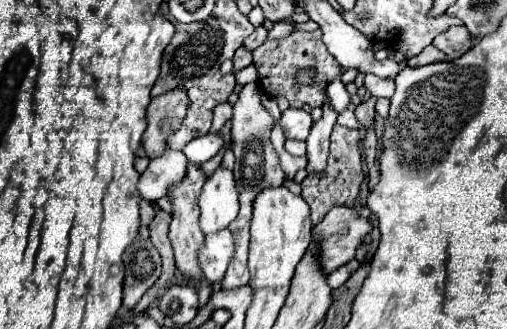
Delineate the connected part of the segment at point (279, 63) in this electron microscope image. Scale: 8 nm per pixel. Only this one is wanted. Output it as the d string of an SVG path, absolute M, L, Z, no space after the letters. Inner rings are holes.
M316 29L312 33L294 31L286 39L266 39L266 43L262 43L254 51L254 65L258 69L258 83L264 89L264 93L268 93L272 97L284 95L290 101L290 107L302 107L304 103L308 103L310 107L322 107L324 87L332 79L340 77L340 73L342 73L342 67L338 65L338 61L328 53L326 45L322 43L320 29ZM300 69L316 69L316 77L312 79L310 85L302 85L296 79L296 73Z

